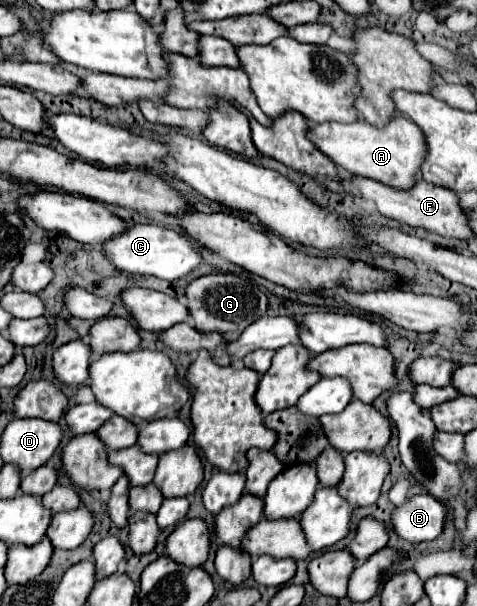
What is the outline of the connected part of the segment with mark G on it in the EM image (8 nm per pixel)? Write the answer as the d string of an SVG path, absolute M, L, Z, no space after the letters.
M210 274L192 280L186 288L186 300L194 328L198 328L198 332L218 332L226 342L236 340L246 326L264 316L268 308L266 296L256 286L234 274Z

